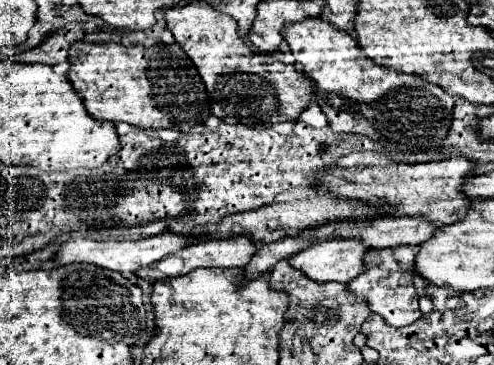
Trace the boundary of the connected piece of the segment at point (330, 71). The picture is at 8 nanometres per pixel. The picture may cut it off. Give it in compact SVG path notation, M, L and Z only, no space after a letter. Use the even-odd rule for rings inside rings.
M311 17L295 25L287 25L287 29L283 29L283 39L289 43L295 63L315 83L313 99L327 115L327 121L335 133L367 135L371 139L381 141L389 153L417 153L427 147L437 147L447 137L455 99L447 95L441 87L423 81L419 75L407 75L395 69L375 65L371 59L361 55L361 49L353 39L353 35L335 29L335 25L319 17Z

